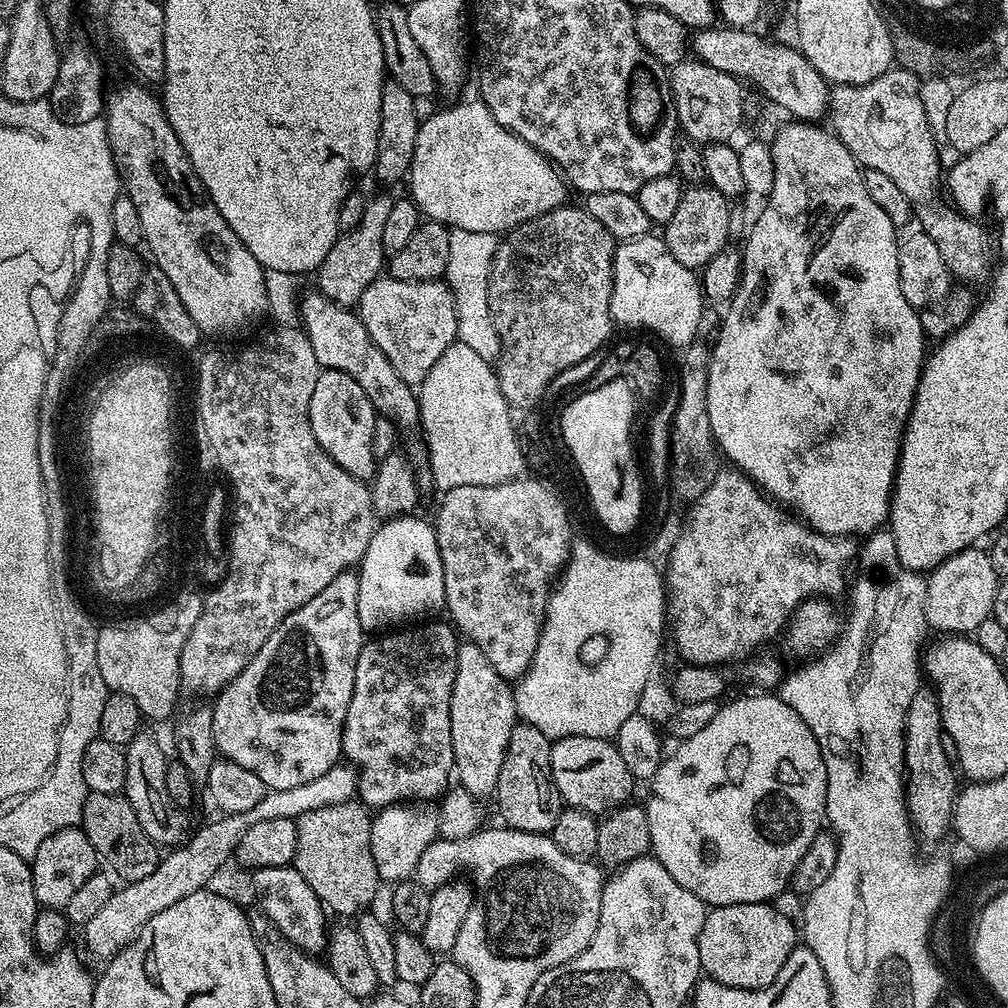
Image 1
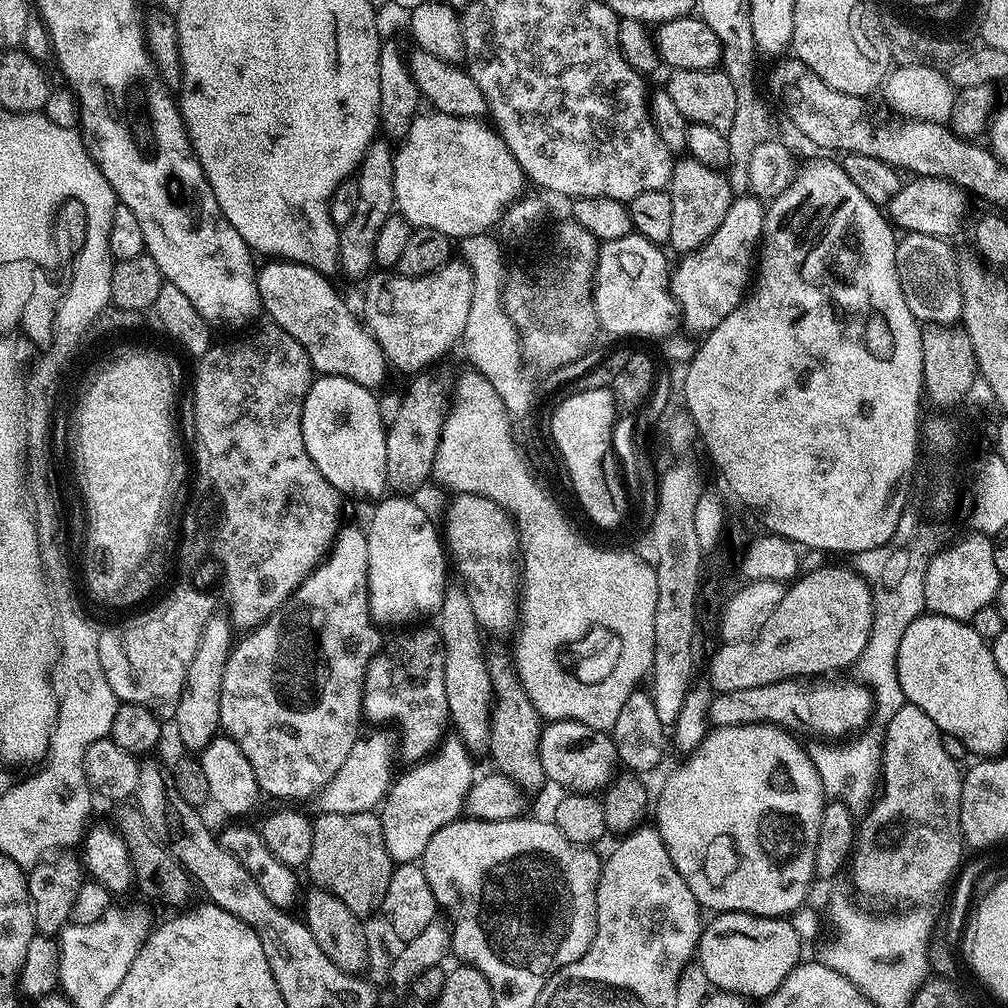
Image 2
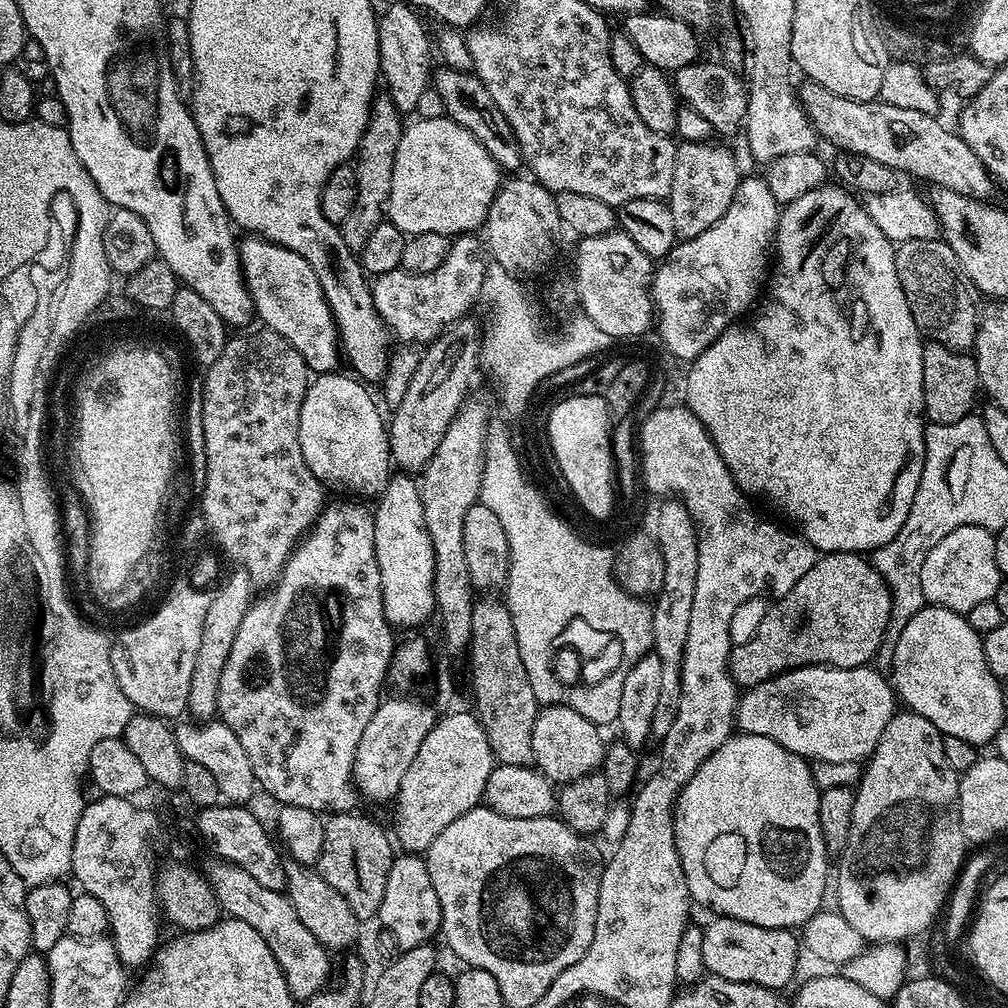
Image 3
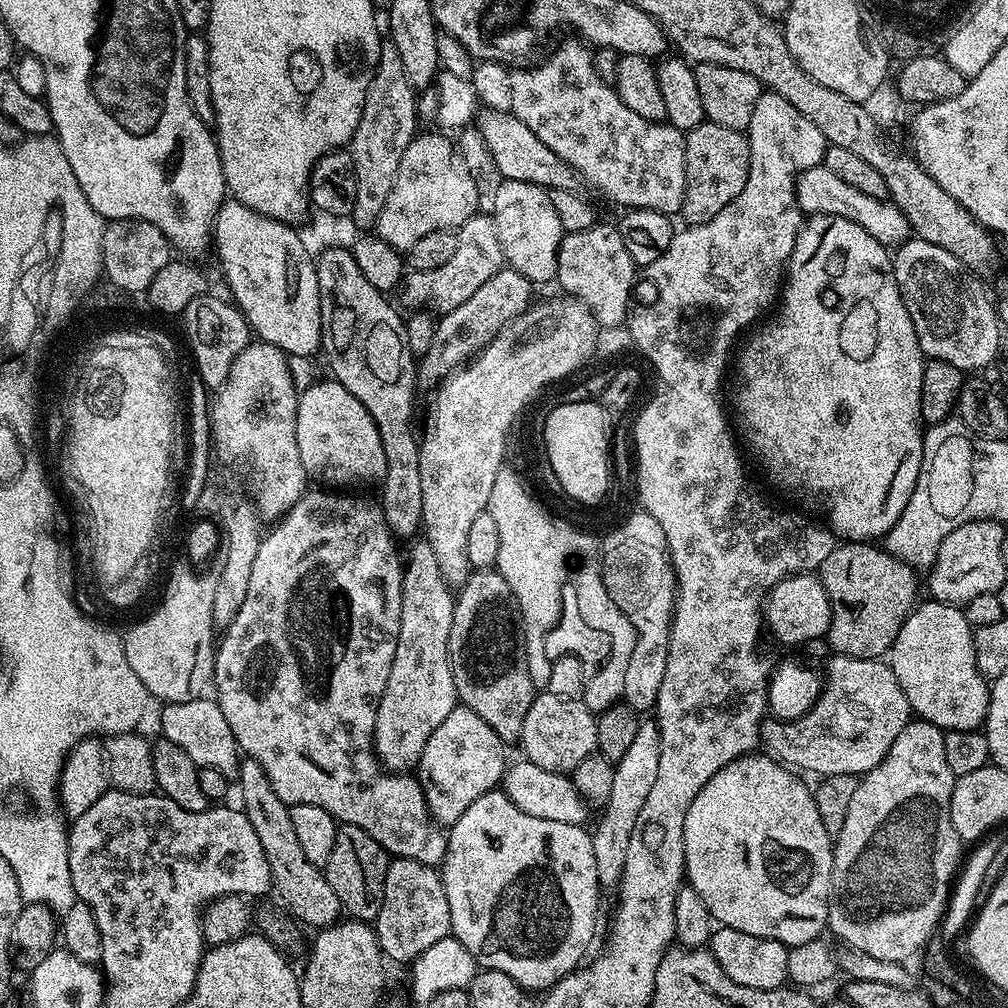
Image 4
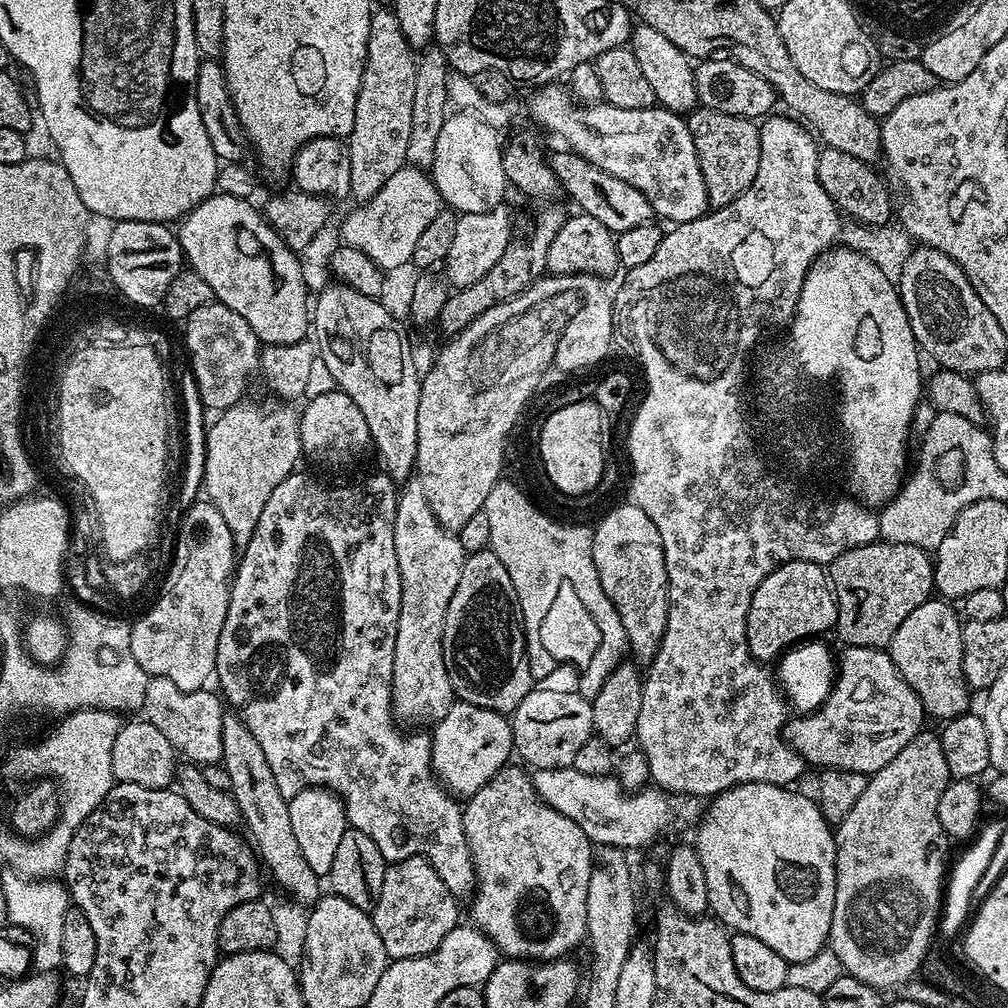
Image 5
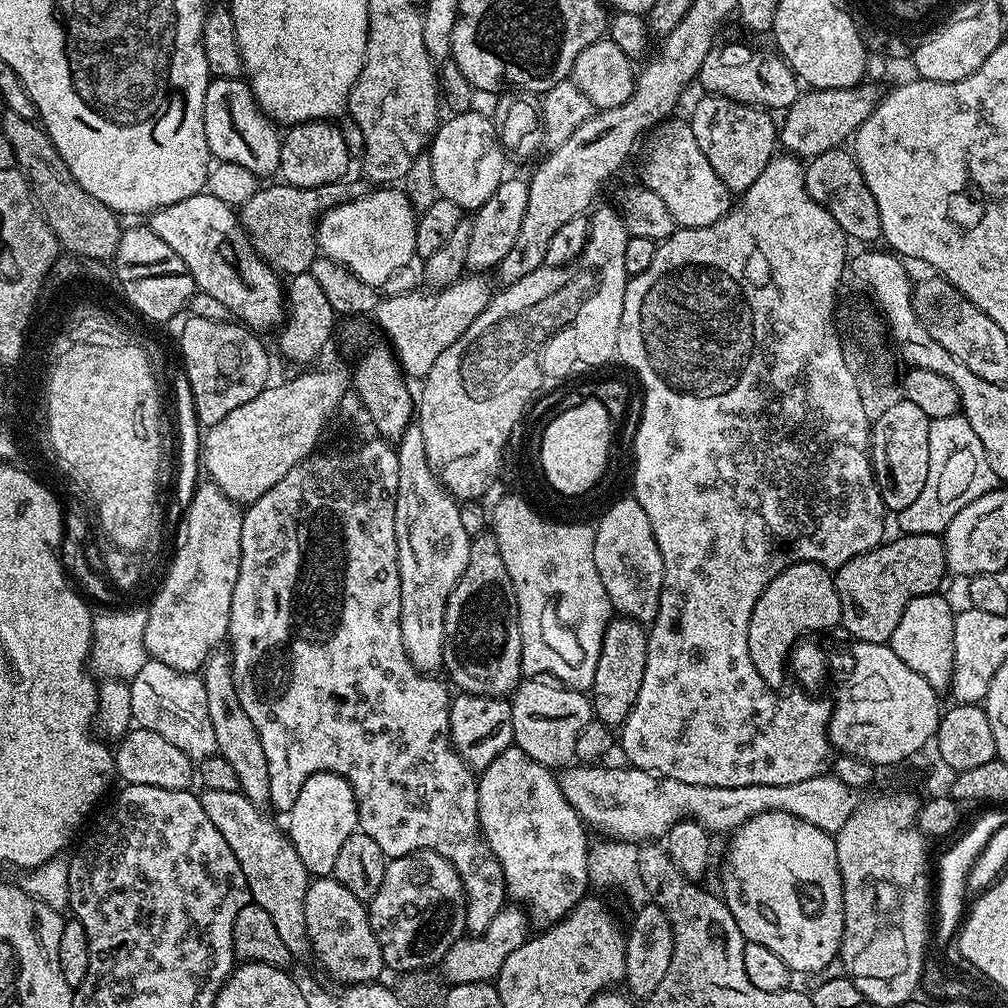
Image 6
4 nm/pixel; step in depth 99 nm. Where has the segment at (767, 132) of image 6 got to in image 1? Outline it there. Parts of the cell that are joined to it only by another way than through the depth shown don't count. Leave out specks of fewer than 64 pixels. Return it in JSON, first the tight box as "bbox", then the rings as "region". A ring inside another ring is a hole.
{"bbox":[663,182,732,270],"region":[[[707,182],[693,183],[685,187],[674,218],[670,218],[670,222],[663,225],[664,245],[668,247],[670,254],[674,254],[674,258],[678,258],[678,262],[682,262],[682,266],[693,270],[703,269],[719,252],[725,251],[727,244],[724,243],[730,240],[732,231],[731,217],[729,197],[723,196]]]}

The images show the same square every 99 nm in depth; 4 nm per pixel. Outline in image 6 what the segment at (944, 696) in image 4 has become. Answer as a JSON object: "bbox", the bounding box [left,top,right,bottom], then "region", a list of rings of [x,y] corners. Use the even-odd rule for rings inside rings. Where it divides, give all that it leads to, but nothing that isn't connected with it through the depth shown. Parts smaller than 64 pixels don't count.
{"bbox":[890,594,954,694],"region":[[[941,594],[919,596],[902,610],[902,619],[894,626],[894,634],[890,646],[910,670],[922,674],[926,682],[938,694],[949,691],[952,683],[952,651],[954,650],[954,608],[948,605],[948,600]]]}

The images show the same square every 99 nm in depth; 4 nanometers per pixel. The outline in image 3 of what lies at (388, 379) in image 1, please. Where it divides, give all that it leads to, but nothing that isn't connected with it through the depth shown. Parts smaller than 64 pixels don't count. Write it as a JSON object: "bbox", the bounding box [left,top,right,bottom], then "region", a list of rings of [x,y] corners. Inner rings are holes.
{"bbox":[239,234,342,373],"region":[[[251,234],[245,235],[239,246],[244,281],[252,295],[256,316],[264,323],[261,325],[269,332],[282,334],[282,338],[302,354],[313,373],[335,373],[336,363],[342,360],[340,335],[332,316],[333,305],[329,304],[310,262],[294,250]]]}

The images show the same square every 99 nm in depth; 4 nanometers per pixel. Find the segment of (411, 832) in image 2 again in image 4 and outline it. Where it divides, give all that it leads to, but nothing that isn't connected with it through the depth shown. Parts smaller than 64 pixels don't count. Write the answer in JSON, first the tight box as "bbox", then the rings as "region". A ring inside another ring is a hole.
{"bbox":[418,706,504,825],"region":[[[458,706],[446,714],[442,726],[430,734],[418,765],[418,779],[428,803],[428,813],[437,824],[452,825],[470,810],[470,802],[478,802],[482,794],[493,791],[503,781],[504,751],[504,741],[474,714],[474,710]]]}

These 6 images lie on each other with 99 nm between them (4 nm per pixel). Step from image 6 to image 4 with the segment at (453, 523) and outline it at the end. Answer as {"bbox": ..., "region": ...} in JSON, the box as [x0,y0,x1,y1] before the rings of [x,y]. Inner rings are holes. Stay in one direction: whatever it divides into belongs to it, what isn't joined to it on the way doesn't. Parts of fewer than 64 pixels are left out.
{"bbox":[372,540,458,774],"region":[[[417,540],[408,556],[406,552],[403,565],[402,618],[390,678],[386,678],[386,690],[376,711],[372,739],[380,767],[393,774],[407,773],[419,765],[430,734],[442,726],[446,714],[458,707],[454,674],[450,674],[448,657],[454,592],[442,578],[438,560],[434,558],[434,550],[430,550],[427,540]]]}

